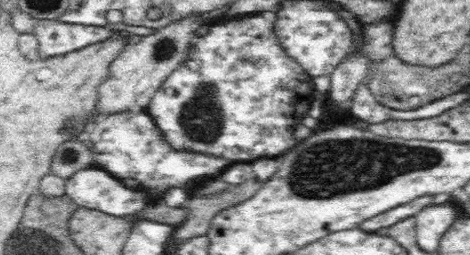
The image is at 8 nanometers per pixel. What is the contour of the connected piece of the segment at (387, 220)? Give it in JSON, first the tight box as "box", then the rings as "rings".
{"box":[360,194,436,231],"rings":[[[436,194],[421,195],[410,203],[403,203],[384,213],[368,218],[360,225],[360,229],[364,229],[364,231],[386,229],[386,227],[396,225],[396,223],[400,223],[406,218],[415,217],[419,211],[422,211],[424,207],[430,207],[430,205],[436,205]]]}

